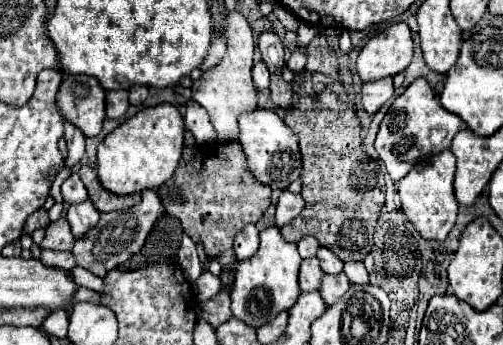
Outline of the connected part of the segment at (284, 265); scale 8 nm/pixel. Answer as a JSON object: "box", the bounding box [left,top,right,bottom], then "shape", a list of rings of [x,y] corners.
{"box":[231,226,301,328],"shape":[[[269,226],[261,232],[261,244],[251,260],[237,262],[235,284],[231,290],[233,316],[259,328],[271,322],[281,310],[289,310],[299,296],[299,266],[301,256],[297,244],[287,242],[277,226]]]}

